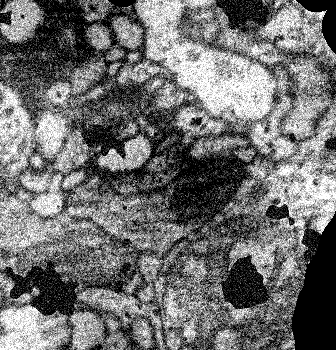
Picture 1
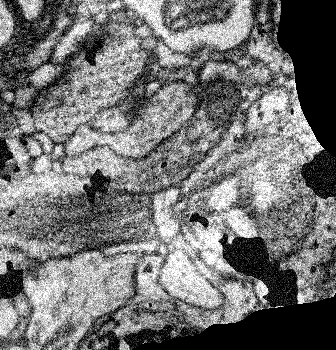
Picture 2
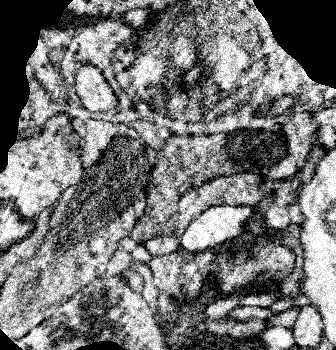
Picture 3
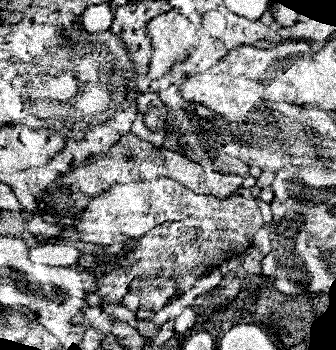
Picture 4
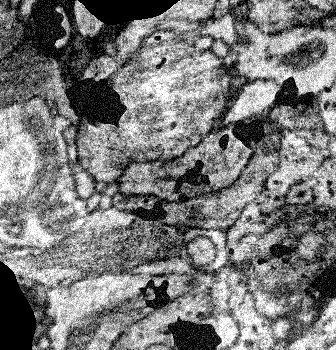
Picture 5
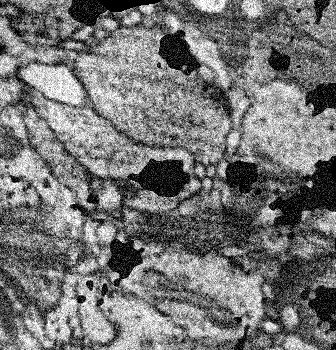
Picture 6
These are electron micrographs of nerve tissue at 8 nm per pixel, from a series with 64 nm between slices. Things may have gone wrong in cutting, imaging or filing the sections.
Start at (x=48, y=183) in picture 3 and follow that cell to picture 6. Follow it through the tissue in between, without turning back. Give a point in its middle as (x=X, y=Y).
(x=211, y=298)

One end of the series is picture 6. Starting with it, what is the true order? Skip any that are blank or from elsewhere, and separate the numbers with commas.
6, 5, 4, 2, 3, 1

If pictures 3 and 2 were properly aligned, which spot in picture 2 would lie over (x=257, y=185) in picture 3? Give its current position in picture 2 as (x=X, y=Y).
(x=179, y=95)

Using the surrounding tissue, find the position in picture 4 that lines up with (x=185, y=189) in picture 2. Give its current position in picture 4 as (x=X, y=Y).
(x=129, y=124)

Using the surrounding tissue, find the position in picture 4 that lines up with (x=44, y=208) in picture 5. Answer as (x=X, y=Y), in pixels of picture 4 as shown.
(x=300, y=196)

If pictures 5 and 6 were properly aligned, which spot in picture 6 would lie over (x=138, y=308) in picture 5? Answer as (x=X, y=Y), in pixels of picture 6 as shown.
(x=158, y=293)

